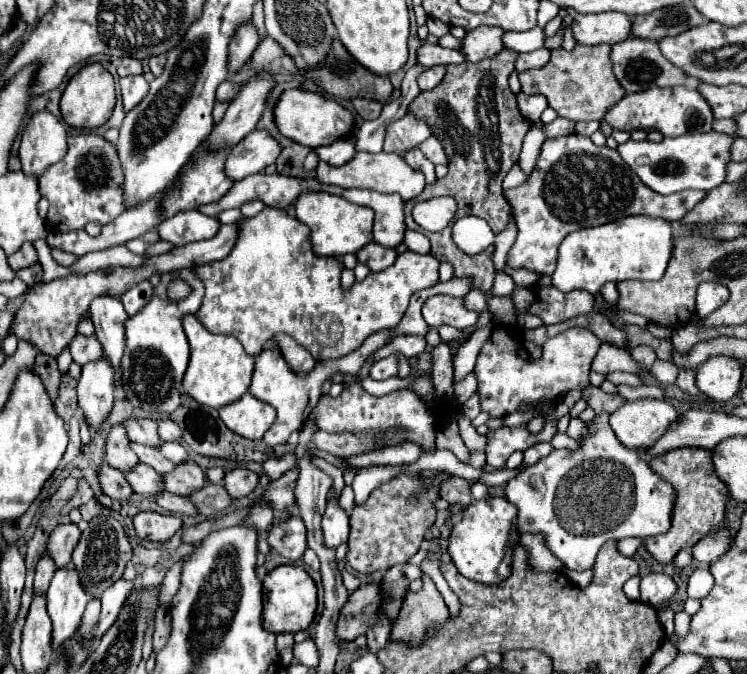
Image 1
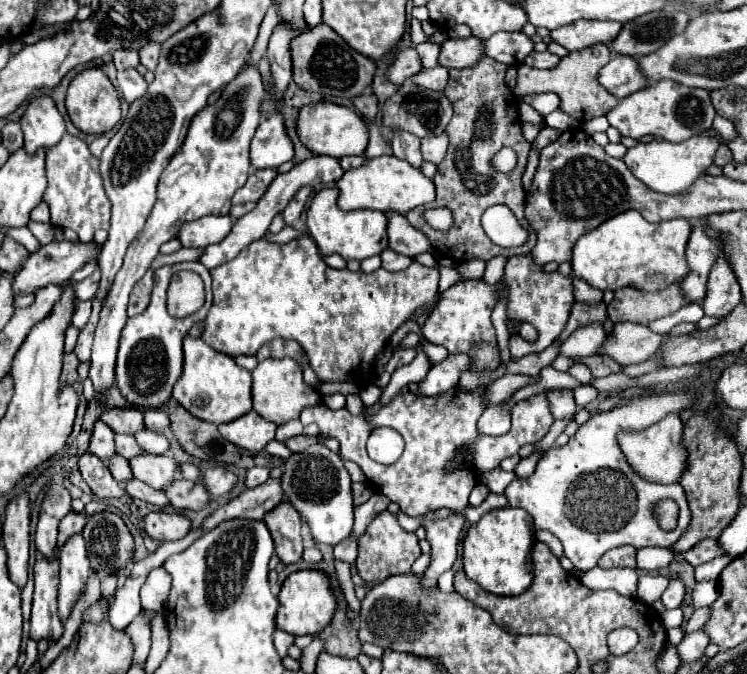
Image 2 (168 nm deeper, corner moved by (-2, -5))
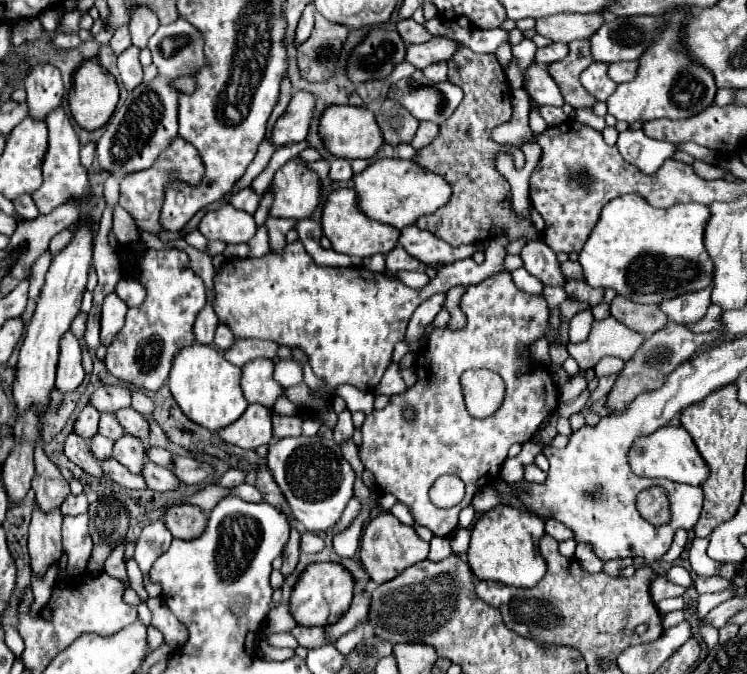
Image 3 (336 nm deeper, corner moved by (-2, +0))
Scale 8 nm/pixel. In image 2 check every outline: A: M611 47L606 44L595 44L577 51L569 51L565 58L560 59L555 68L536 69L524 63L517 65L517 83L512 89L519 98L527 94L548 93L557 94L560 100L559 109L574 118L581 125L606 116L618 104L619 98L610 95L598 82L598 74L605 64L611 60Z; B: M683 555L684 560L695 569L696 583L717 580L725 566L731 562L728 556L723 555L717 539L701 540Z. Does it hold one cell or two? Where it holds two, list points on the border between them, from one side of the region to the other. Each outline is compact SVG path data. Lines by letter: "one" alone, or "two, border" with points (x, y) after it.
A: one
B: two, border (722, 555), (718, 554), (708, 561), (701, 563), (695, 569)

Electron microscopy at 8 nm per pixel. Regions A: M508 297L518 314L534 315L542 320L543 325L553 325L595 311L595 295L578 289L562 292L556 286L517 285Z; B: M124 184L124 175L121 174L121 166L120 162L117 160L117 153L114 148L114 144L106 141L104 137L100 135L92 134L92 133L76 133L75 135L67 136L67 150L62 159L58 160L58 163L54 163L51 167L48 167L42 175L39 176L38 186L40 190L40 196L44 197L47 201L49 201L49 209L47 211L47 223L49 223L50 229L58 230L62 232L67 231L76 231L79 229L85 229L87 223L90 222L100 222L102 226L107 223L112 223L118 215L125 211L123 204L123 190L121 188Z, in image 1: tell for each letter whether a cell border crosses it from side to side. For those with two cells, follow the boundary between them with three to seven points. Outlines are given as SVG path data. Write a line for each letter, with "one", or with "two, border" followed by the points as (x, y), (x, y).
A: one
B: one

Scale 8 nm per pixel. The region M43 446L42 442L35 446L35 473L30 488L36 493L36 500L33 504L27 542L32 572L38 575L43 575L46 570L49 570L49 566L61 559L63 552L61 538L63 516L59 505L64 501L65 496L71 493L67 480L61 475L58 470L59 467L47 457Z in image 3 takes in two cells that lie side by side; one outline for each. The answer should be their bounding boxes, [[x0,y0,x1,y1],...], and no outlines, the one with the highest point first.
[[31,442,70,511],[27,502,63,575]]

